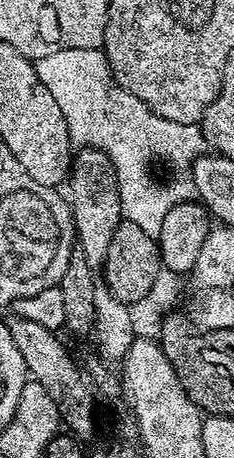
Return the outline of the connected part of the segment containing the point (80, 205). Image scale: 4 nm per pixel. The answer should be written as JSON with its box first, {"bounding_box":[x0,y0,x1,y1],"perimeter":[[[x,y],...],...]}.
{"bounding_box":[68,148,123,272],"perimeter":[[[81,148],[71,160],[69,185],[68,201],[72,207],[72,218],[75,220],[80,255],[86,259],[92,272],[101,272],[106,252],[114,239],[114,232],[123,220],[120,188],[113,161],[100,149]]]}

